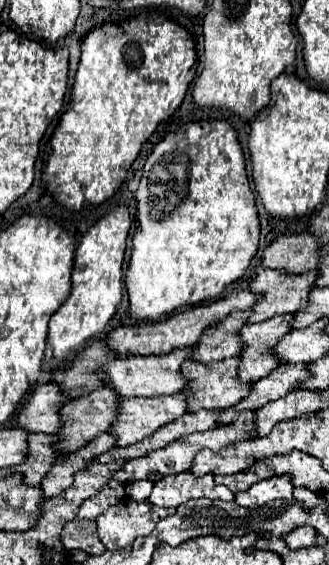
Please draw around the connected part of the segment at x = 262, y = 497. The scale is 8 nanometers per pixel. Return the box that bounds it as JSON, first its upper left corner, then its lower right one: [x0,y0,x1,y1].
[236,476,294,508]

